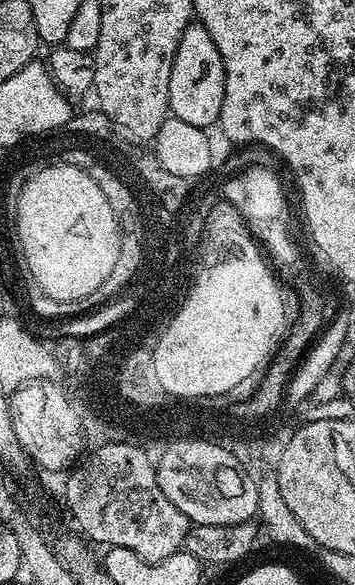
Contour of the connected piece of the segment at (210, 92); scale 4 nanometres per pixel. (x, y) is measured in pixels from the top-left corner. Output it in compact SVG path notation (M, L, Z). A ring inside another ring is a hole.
M199 23L188 25L178 43L174 55L174 67L170 67L170 103L171 116L182 119L182 123L194 123L194 127L207 130L208 125L215 126L220 119L222 99L224 98L224 68L222 55L210 39L210 31Z

